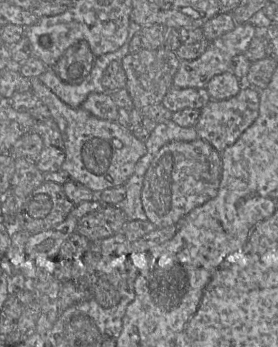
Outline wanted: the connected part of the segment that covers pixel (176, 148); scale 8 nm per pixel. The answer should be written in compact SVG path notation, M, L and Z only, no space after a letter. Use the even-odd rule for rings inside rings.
M172 141L162 146L150 163L142 187L142 205L156 228L179 224L195 208L213 199L222 178L222 160L207 141Z

